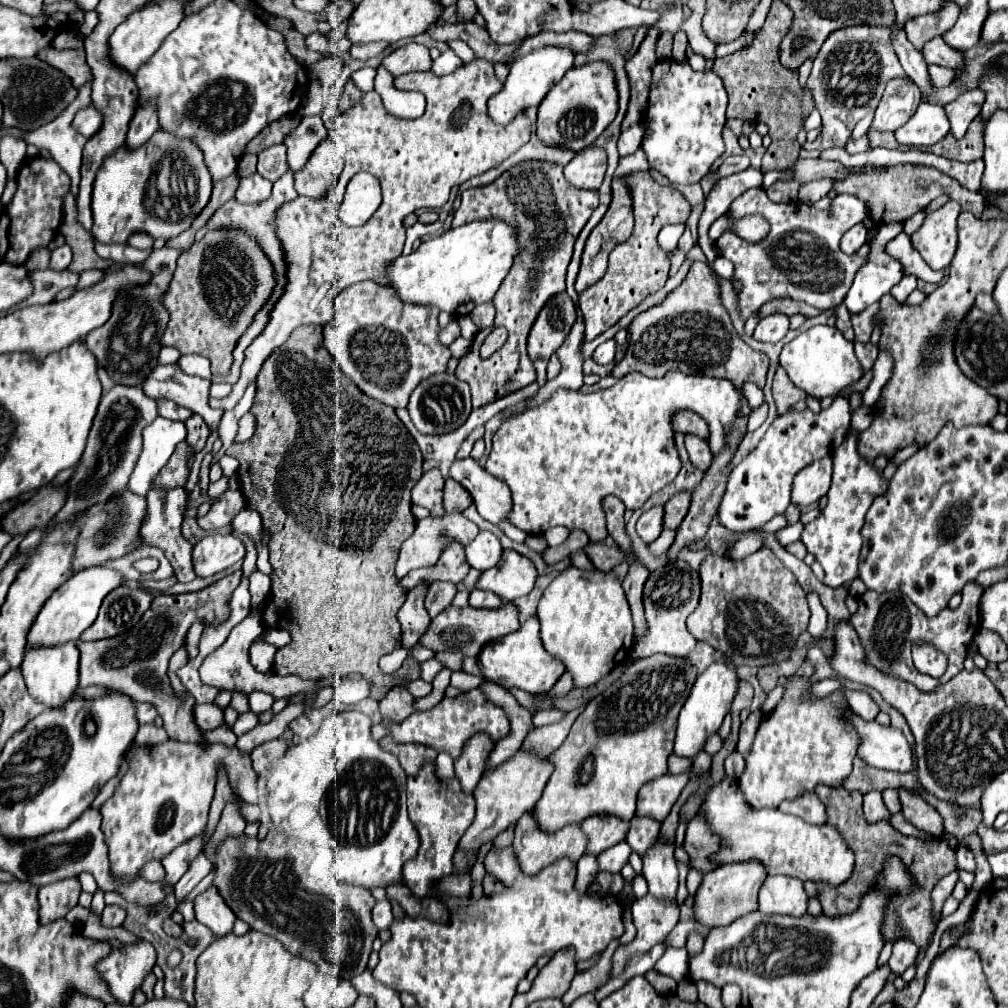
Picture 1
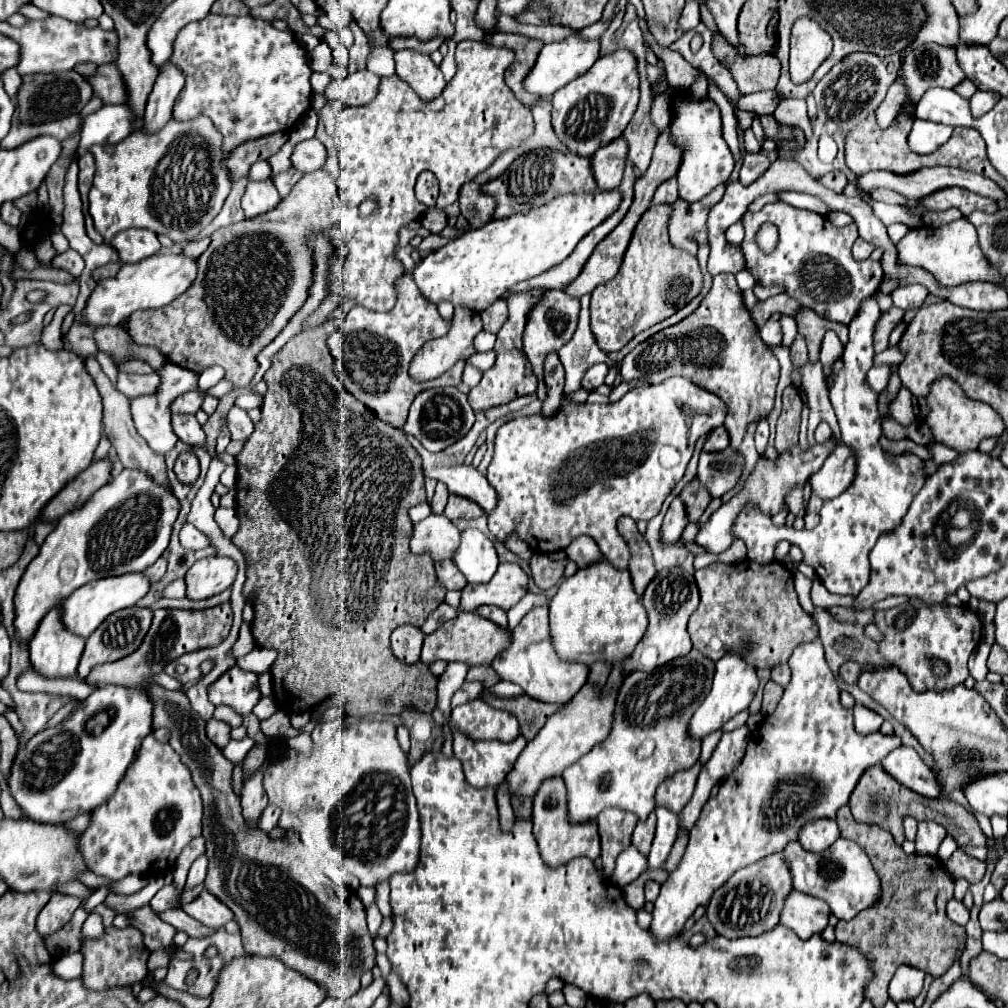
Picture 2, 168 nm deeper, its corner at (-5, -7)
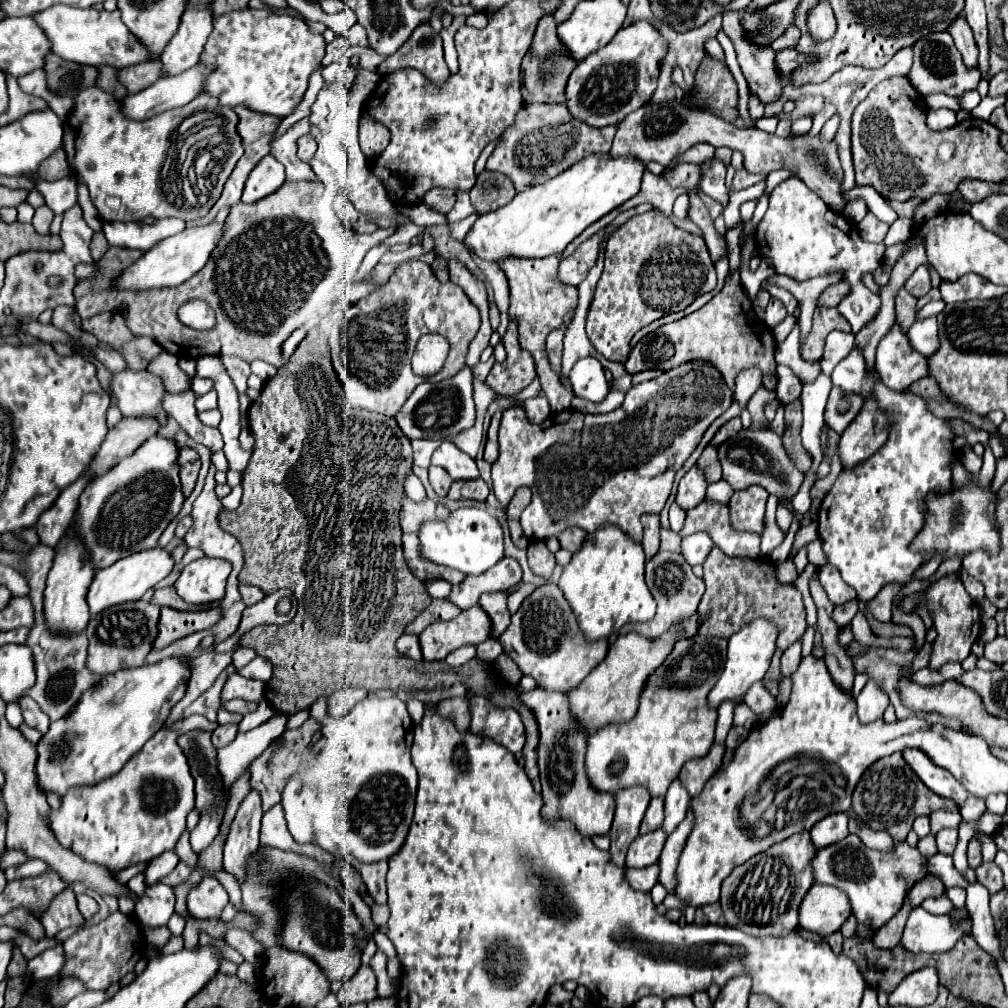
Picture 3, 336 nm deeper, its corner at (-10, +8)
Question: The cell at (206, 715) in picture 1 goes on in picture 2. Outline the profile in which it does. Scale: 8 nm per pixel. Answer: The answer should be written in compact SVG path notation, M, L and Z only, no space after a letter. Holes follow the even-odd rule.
M209 719L207 721L207 737L219 747L223 749L229 741L231 741L231 735L229 735L231 727L223 721L217 721L217 719Z

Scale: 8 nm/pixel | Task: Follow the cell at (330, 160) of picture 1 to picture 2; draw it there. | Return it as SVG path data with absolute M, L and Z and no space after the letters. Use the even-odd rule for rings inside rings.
M323 169L307 173L293 187L293 191L273 209L259 217L227 225L211 235L211 245L197 259L197 279L195 283L173 303L161 309L135 311L127 321L127 331L137 345L151 345L159 349L167 361L185 367L193 373L201 369L219 365L225 369L225 379L233 381L235 387L247 387L259 369L257 355L263 347L283 331L289 319L303 307L309 297L309 287L313 283L313 265L311 265L311 247L309 239L317 233L323 233L327 227L339 221L339 195L335 181L327 177Z

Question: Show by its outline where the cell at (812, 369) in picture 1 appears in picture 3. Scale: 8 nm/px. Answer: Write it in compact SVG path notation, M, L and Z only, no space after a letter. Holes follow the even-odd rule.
M894 324L880 340L876 352L876 370L888 388L904 392L912 382L926 376L926 358L914 352L904 332Z

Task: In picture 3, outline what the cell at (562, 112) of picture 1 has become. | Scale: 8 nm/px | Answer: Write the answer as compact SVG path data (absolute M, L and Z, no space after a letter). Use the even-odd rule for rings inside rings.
M640 20L620 28L602 50L586 56L570 74L564 102L568 112L592 128L620 124L630 112L642 108L654 94L662 58L664 40L656 30L652 30L650 22Z

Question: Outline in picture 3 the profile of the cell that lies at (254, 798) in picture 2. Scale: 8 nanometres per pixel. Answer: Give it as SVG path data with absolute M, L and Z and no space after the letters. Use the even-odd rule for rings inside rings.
M250 792L230 824L230 834L224 844L224 868L234 874L238 882L244 880L244 864L250 854L260 848L260 820L262 820L262 804L260 794Z

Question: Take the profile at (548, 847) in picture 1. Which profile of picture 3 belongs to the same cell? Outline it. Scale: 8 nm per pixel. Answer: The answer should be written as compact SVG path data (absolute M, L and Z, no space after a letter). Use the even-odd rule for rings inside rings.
M534 688L530 692L520 690L524 696L524 704L536 712L536 720L540 724L540 780L542 780L542 816L546 820L560 820L568 818L576 826L576 830L584 836L608 834L612 818L614 818L614 794L610 792L596 792L592 790L586 772L584 772L584 748L586 748L586 732L576 728L568 712L568 702L564 694L548 692L544 688Z

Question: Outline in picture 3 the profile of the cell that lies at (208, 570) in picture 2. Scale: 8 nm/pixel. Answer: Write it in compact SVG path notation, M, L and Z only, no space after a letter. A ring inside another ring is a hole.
M198 558L190 562L180 578L176 580L176 592L186 602L206 604L220 600L224 596L226 578L232 572L232 564L220 558Z

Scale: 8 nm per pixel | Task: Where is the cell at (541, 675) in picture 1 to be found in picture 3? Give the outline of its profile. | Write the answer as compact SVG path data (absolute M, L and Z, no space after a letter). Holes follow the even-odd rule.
M544 584L536 588L512 616L512 624L498 636L504 652L518 664L518 668L532 676L540 688L552 692L570 692L576 688L590 670L604 660L608 642L584 640L576 618L556 584Z

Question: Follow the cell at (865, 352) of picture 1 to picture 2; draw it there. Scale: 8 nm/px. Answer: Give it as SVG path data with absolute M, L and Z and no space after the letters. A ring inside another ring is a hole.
M889 347L887 351L875 355L875 365L891 365L891 367L897 367L899 363L903 363L903 353L899 351L899 347Z

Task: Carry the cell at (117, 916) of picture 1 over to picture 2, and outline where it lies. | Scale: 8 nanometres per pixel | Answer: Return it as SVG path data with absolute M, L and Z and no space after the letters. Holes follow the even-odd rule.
M135 927L105 929L101 937L87 939L87 943L81 947L81 955L83 955L81 981L87 989L93 989L93 991L103 991L111 987L127 987L133 983L141 983L149 975L147 971L149 949L143 945L141 931Z

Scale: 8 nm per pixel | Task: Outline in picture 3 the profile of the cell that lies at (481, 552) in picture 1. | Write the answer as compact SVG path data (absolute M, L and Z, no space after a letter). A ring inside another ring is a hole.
M458 508L450 512L450 518L444 522L426 522L420 528L418 538L420 538L422 556L426 556L436 564L456 568L466 576L472 574L478 576L504 558L502 528L498 520L482 508Z

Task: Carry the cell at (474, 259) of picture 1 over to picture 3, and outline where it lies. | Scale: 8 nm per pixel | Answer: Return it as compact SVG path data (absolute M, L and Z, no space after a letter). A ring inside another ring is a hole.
M586 156L560 176L516 194L512 202L494 212L478 216L462 244L470 254L478 254L482 260L494 264L506 258L546 258L560 254L590 224L630 200L640 190L644 168L646 164L632 156Z

